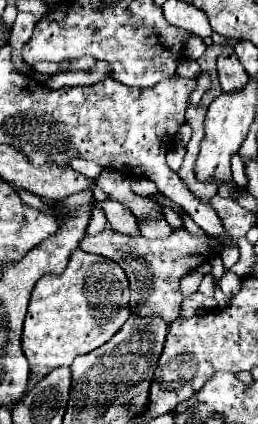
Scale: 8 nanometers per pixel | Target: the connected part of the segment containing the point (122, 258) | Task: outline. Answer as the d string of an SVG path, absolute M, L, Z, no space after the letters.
M186 229L174 231L168 239L144 239L144 237L130 237L122 235L118 231L102 231L94 237L84 237L80 241L80 249L86 253L96 253L102 257L108 257L122 265L130 279L132 289L132 313L138 315L154 315L160 313L168 323L176 321L180 313L182 293L180 293L180 277L194 271L202 263L206 263L220 245L224 245L226 239L222 237L204 237L196 239Z

